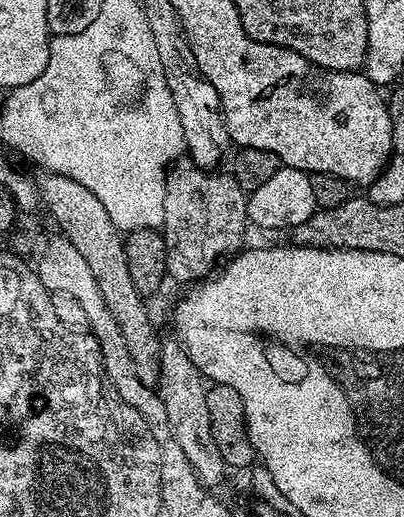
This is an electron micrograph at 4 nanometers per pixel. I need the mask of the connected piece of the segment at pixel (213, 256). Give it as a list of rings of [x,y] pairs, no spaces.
[[[190,160],[176,161],[170,167],[161,233],[165,240],[167,273],[173,282],[200,281],[216,269],[217,258],[228,257],[244,245],[243,233],[249,230],[248,191],[240,188],[230,173],[218,172],[215,168],[195,166]]]

